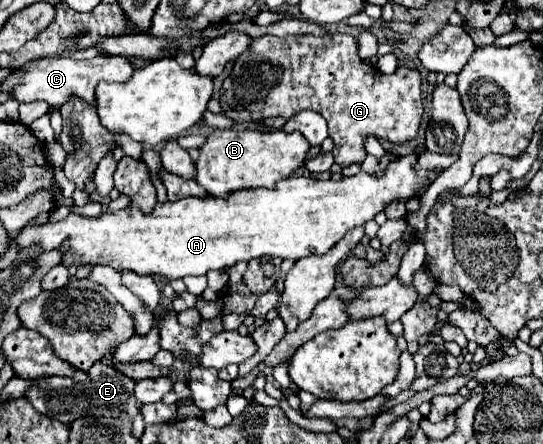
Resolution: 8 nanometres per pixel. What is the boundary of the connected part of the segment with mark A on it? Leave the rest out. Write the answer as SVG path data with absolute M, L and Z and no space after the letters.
M408 154L402 158L392 160L384 174L370 174L358 172L356 176L342 178L342 180L314 180L310 176L290 176L280 180L272 190L258 188L258 190L240 190L230 194L228 198L182 198L176 202L156 204L152 214L142 214L138 208L124 208L120 212L102 212L98 218L84 218L76 214L68 214L68 218L60 222L48 222L44 226L26 228L18 234L16 242L20 248L28 248L30 244L40 244L44 250L60 248L62 240L70 240L70 250L64 254L64 264L110 264L114 270L132 270L142 276L160 274L168 280L184 278L188 274L204 276L210 270L230 268L236 262L252 260L258 256L280 256L290 260L300 260L310 252L324 254L328 252L348 230L356 226L364 226L366 222L374 220L376 214L384 212L388 204L396 200L410 200L420 196L432 182L432 174L438 170L416 170L418 156Z

